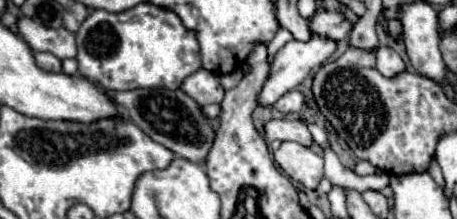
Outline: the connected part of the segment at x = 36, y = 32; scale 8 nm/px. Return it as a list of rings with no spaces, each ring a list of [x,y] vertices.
[[[19,18],[19,32],[23,40],[29,44],[33,52],[53,52],[59,60],[75,58],[77,46],[75,46],[75,34],[67,28],[49,28],[43,24],[37,24],[29,18]]]

